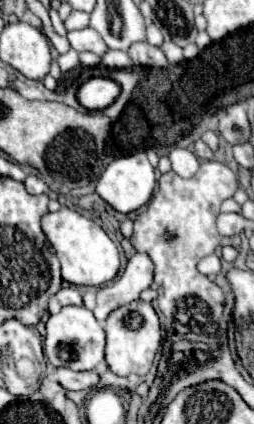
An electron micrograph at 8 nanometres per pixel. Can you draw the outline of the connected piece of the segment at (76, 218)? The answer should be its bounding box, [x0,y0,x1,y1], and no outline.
[41,208,119,286]

